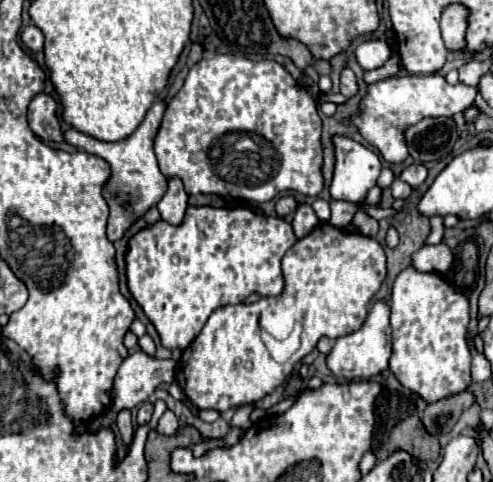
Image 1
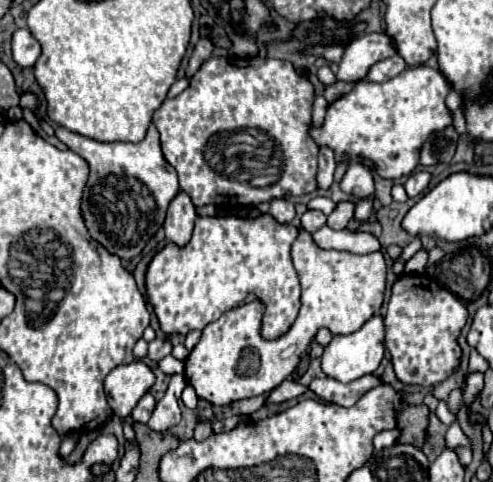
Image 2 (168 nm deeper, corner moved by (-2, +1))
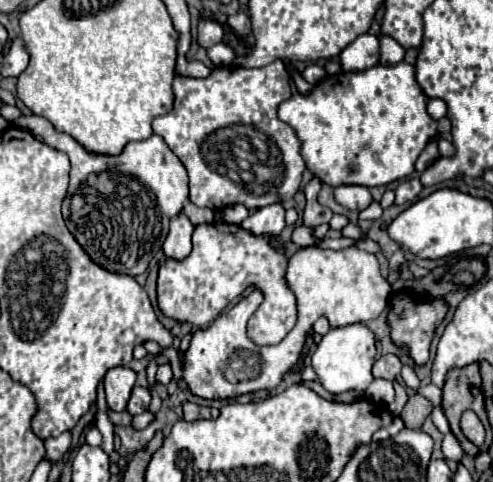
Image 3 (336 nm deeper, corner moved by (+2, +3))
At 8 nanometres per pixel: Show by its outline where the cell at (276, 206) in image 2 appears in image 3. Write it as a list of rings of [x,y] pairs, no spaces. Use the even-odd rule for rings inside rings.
[[[280,202],[264,206],[252,212],[240,226],[256,236],[280,236],[284,230],[284,208]]]

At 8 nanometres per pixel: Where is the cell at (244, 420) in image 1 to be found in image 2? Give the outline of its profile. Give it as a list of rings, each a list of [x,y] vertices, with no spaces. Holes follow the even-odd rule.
[[[284,380],[278,388],[274,388],[266,400],[266,404],[278,404],[278,402],[286,402],[290,398],[296,398],[300,394],[304,394],[308,388],[298,384],[298,382],[290,382],[290,380]]]

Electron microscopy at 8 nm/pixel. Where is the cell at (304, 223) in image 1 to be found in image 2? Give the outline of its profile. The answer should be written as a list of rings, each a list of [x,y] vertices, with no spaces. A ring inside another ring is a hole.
[[[306,210],[306,212],[302,214],[300,222],[302,222],[302,228],[312,234],[312,232],[320,230],[320,228],[326,224],[326,216],[324,216],[322,212],[318,212],[318,210]]]

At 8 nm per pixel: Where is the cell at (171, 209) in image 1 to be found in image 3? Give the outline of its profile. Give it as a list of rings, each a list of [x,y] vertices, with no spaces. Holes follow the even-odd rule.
[[[178,214],[176,218],[172,218],[170,232],[168,232],[168,236],[164,240],[164,246],[162,246],[166,258],[184,260],[192,250],[192,242],[190,242],[192,232],[194,232],[194,226],[186,218],[186,214]]]

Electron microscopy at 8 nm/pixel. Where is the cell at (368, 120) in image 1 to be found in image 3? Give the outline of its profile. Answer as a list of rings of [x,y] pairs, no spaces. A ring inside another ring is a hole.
[[[398,62],[394,66],[376,64],[360,72],[338,72],[318,82],[306,96],[294,92],[278,106],[278,118],[286,122],[300,140],[300,152],[306,168],[322,184],[332,188],[342,184],[358,184],[366,188],[386,186],[414,172],[416,158],[432,136],[438,134],[436,122],[426,112],[428,98],[414,78],[414,66]]]

